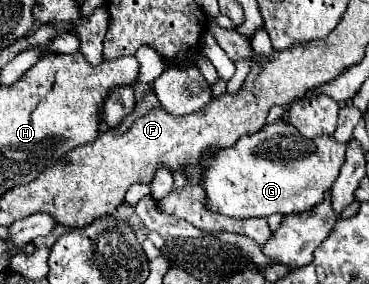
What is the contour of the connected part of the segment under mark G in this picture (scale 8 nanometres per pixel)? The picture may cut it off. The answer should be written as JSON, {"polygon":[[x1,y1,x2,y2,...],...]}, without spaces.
{"polygon":[[279,120,275,124,263,126,263,130,241,136,241,140,231,148,221,148,219,152,207,152,203,156,205,172,201,186,205,190,205,206,211,212,219,212,231,218,267,218,271,214,301,214,315,204,319,204,325,192,331,188,339,170,345,162,345,144,337,144,333,136,317,136,313,140,305,138,295,126]]}

